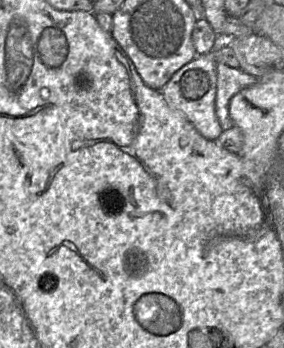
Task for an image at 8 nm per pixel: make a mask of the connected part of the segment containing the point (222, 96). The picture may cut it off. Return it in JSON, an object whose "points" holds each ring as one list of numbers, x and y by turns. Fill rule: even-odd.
{"points":[[217,64,217,89,215,112,223,131,234,126,229,115,231,98,242,89,257,82,258,78,241,69,231,68,225,64]]}

